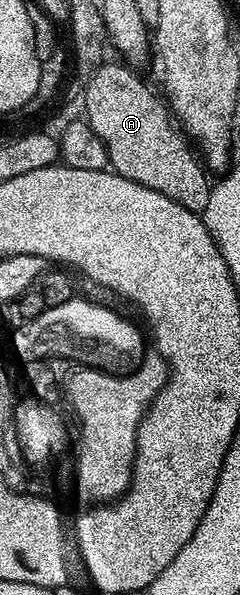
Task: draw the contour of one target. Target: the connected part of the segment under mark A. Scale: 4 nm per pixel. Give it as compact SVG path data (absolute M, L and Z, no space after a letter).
M104 62L83 89L84 108L88 111L86 122L107 145L111 171L130 182L138 182L158 194L166 194L166 198L186 206L186 210L197 214L203 213L206 202L210 202L213 181L208 180L209 173L201 157L194 151L189 137L178 127L169 105L165 101L164 104L160 101L159 94L132 69L135 67L124 62L119 63Z

